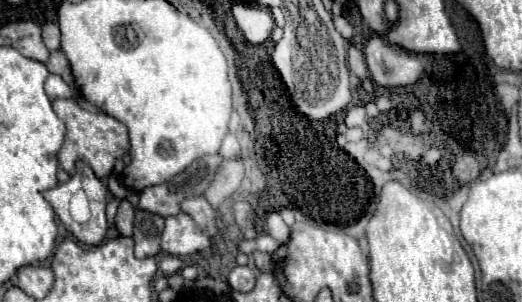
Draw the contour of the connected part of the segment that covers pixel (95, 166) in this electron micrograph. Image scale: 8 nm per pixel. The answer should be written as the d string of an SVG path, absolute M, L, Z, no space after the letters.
M56 99L52 105L54 105L56 115L64 121L64 125L68 129L64 145L62 145L60 153L58 153L60 167L66 173L72 175L74 173L74 163L84 157L84 163L92 167L92 171L94 171L94 175L98 179L110 175L116 159L122 159L130 151L130 141L128 141L128 129L126 129L126 125L120 123L118 119L110 117L110 115L92 113L92 111L80 109L80 105L74 103L72 99Z

